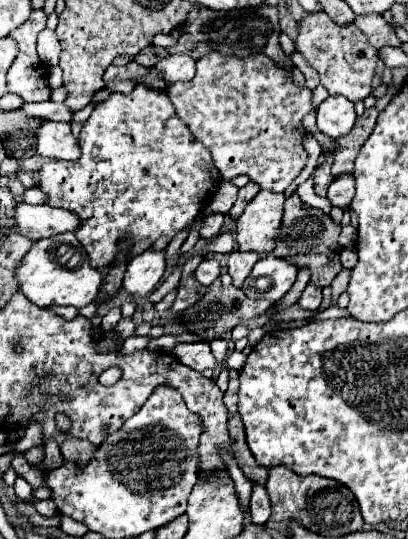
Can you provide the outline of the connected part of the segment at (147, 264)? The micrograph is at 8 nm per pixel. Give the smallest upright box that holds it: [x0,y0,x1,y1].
[122,250,164,298]

